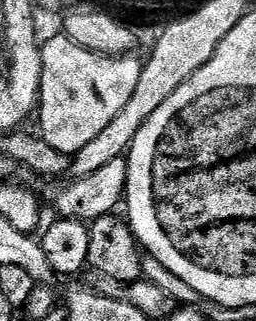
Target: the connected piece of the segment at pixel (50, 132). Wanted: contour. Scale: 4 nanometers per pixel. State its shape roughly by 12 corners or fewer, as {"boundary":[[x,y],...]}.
{"boundary":[[46,38],[39,134],[72,157],[123,113],[143,67]]}

